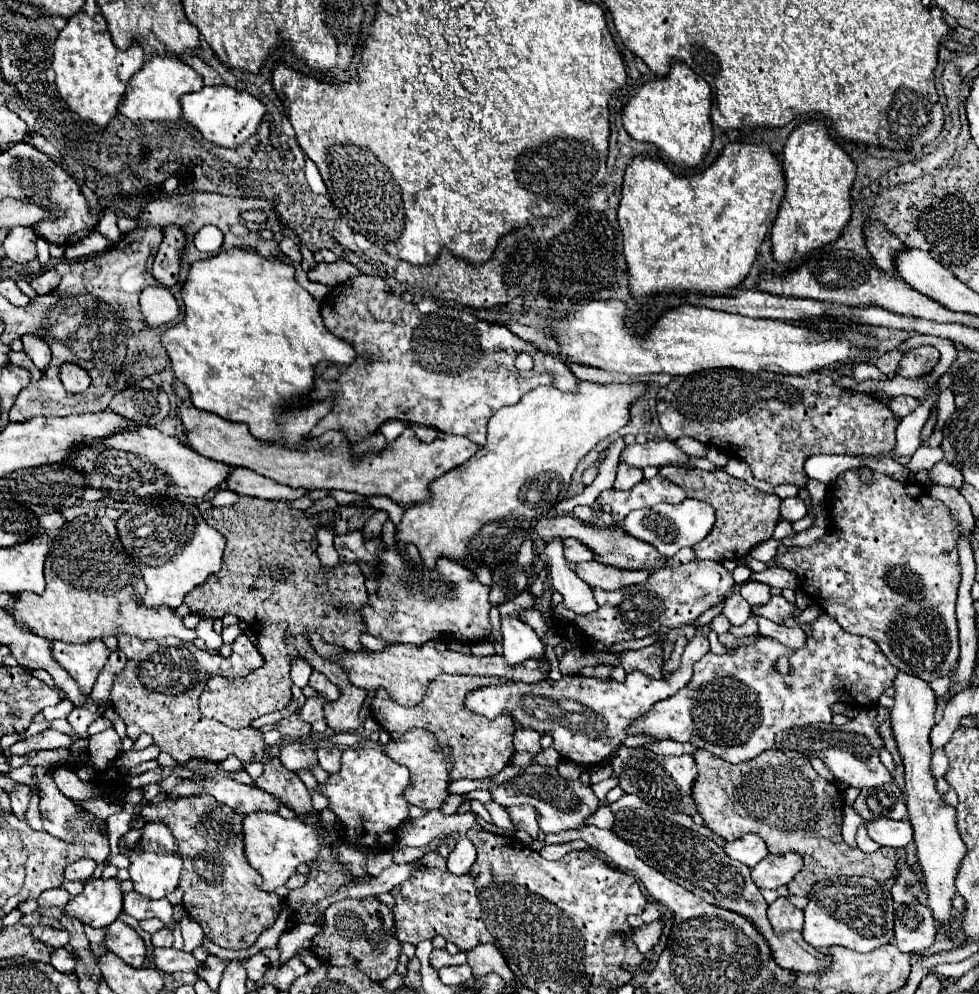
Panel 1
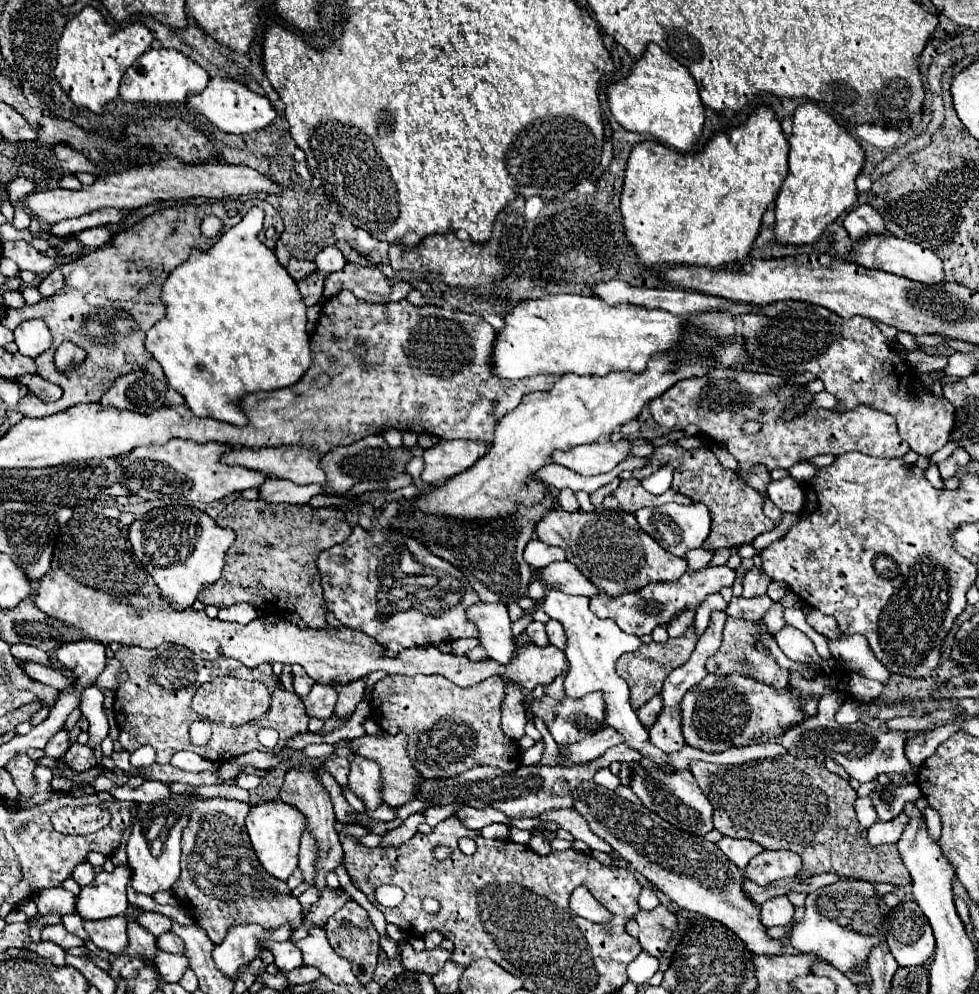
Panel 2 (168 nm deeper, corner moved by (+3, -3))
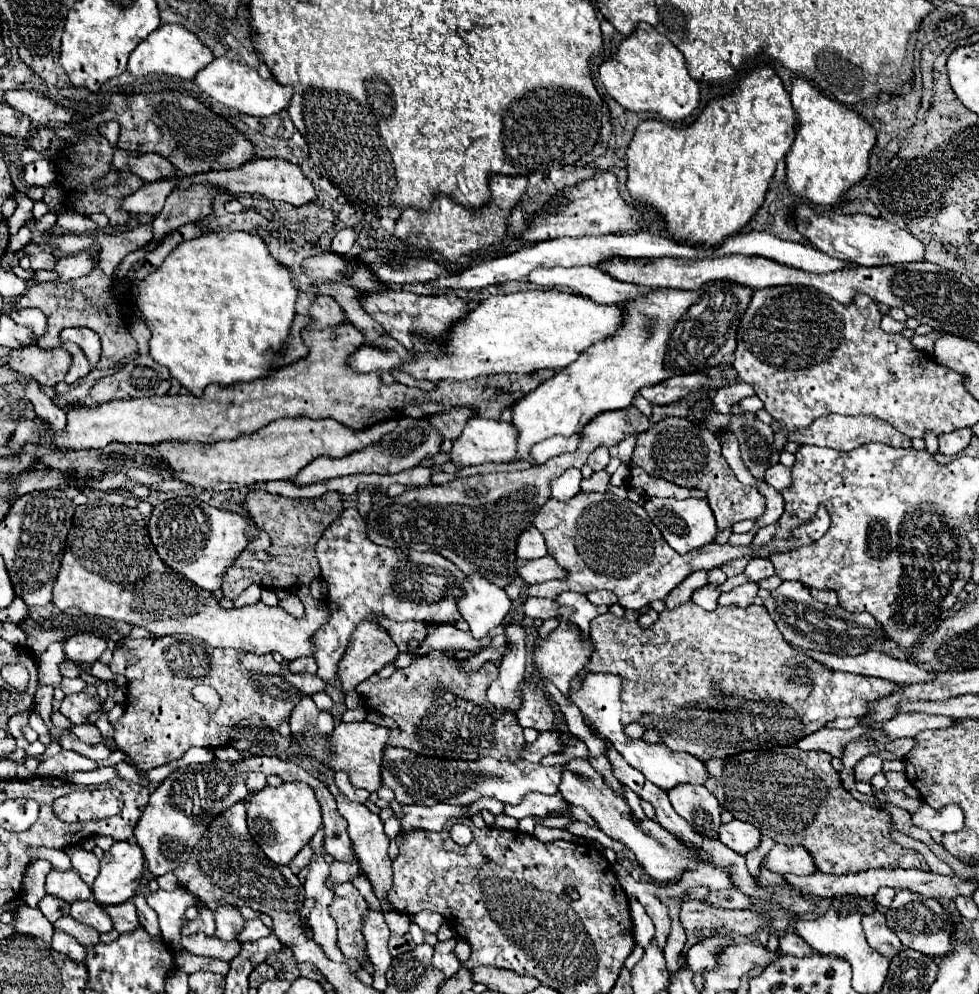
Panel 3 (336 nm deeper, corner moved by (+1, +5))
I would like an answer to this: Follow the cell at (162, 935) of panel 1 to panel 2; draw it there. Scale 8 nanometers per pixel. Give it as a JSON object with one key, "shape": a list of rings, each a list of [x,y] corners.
{"shape":[[[172,932],[168,934],[162,934],[158,940],[156,940],[158,948],[164,950],[164,952],[170,952],[170,954],[184,954],[184,942],[180,942],[180,938]]]}

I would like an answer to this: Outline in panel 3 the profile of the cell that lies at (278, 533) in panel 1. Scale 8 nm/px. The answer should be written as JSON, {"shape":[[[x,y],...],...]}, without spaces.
{"shape":[[[252,488],[244,498],[244,508],[254,524],[270,534],[272,544],[266,552],[244,550],[236,558],[222,580],[220,590],[224,598],[236,600],[250,584],[258,584],[260,588],[268,590],[298,590],[300,586],[308,586],[314,578],[320,576],[314,546],[322,538],[324,530],[344,510],[344,502],[338,492],[328,492],[322,498],[284,498]]]}

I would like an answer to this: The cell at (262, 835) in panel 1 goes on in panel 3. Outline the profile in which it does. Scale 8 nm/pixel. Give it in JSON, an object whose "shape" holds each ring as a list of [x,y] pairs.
{"shape":[[[286,782],[278,788],[266,786],[250,796],[246,802],[248,828],[262,852],[276,864],[288,866],[290,860],[310,842],[316,830],[322,826],[320,806],[314,790],[304,782]]]}

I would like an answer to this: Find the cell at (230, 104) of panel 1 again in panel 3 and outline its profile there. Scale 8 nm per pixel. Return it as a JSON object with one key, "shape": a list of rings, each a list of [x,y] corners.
{"shape":[[[214,58],[214,62],[206,66],[202,74],[196,74],[194,82],[212,100],[248,116],[272,116],[282,108],[286,108],[292,98],[290,86],[282,86],[276,80],[262,80],[254,68],[232,62],[228,58]]]}

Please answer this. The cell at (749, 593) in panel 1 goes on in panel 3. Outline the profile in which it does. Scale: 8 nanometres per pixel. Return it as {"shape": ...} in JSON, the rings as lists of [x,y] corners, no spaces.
{"shape":[[[754,558],[746,570],[744,570],[744,576],[750,580],[750,582],[760,582],[764,578],[770,578],[774,576],[774,566],[768,558]]]}

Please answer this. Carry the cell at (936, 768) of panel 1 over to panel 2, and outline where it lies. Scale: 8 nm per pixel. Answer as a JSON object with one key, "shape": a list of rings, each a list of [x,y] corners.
{"shape":[[[878,784],[876,790],[870,794],[880,820],[896,818],[896,814],[902,812],[906,802],[916,802],[920,796],[922,794],[916,784],[908,784],[908,786],[896,786],[896,784],[880,786]]]}

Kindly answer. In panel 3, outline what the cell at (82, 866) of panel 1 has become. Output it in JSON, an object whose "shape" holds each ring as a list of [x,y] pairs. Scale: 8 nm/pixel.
{"shape":[[[80,846],[68,848],[66,852],[68,852],[70,860],[72,860],[74,870],[80,874],[80,878],[82,878],[88,886],[92,886],[94,880],[96,880],[96,876],[98,876],[98,870],[100,870],[100,862],[98,862],[98,858],[94,856],[94,852],[86,852],[86,850],[80,848]]]}

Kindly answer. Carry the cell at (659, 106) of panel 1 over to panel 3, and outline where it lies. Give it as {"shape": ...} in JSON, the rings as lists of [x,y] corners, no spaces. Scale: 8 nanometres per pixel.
{"shape":[[[638,24],[638,28],[630,36],[624,38],[624,42],[620,44],[616,56],[600,66],[600,76],[602,76],[602,84],[608,90],[608,94],[622,108],[632,110],[632,112],[658,114],[660,120],[666,120],[670,124],[684,122],[698,108],[698,104],[700,104],[700,88],[698,88],[698,82],[694,78],[690,78],[690,74],[686,70],[684,56],[680,54],[680,50],[676,50],[676,46],[666,36],[658,34],[648,24]]]}

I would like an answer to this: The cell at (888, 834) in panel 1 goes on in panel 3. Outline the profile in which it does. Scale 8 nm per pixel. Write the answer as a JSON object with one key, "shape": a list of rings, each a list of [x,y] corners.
{"shape":[[[922,802],[922,806],[910,814],[912,824],[922,828],[922,830],[938,830],[938,832],[958,832],[962,828],[962,808],[956,804],[946,806],[944,810],[934,810],[930,808],[926,802]]]}

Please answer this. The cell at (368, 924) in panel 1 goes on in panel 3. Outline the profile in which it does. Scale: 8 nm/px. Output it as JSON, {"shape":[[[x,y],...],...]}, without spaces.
{"shape":[[[350,882],[338,886],[336,892],[338,896],[334,896],[330,914],[338,924],[338,946],[342,948],[342,954],[346,954],[346,958],[354,958],[362,966],[364,962],[368,962],[366,942],[362,936],[362,922],[368,904]]]}

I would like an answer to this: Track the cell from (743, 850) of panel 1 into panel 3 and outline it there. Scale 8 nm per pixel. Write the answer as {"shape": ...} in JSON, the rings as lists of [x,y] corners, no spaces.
{"shape":[[[732,820],[726,826],[720,826],[720,834],[718,834],[720,842],[724,842],[730,850],[746,856],[750,850],[754,850],[760,844],[760,832],[750,826],[748,822],[740,822],[740,820]]]}

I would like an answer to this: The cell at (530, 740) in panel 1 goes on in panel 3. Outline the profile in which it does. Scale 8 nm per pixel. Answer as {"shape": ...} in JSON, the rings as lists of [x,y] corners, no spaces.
{"shape":[[[510,624],[506,628],[508,636],[508,654],[500,662],[500,674],[488,688],[488,702],[498,712],[516,714],[522,704],[522,684],[524,664],[526,664],[526,632],[520,624]]]}

